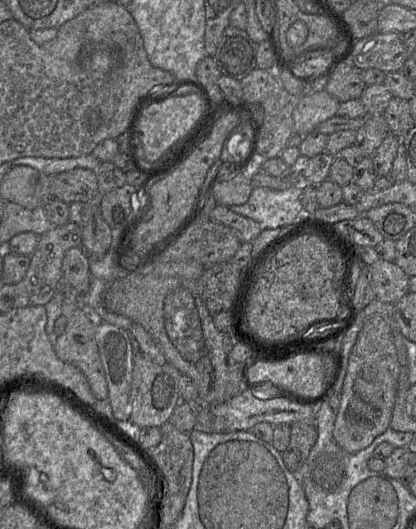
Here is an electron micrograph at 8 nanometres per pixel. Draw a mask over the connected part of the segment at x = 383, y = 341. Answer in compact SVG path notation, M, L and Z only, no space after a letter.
M372 315L364 321L350 353L334 422L334 440L344 451L355 453L363 450L390 427L399 373L391 327L382 316Z

